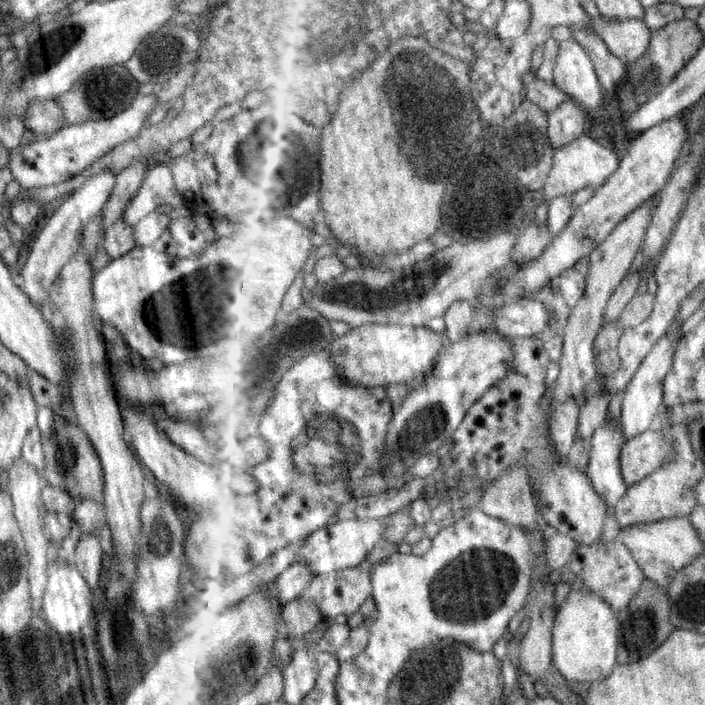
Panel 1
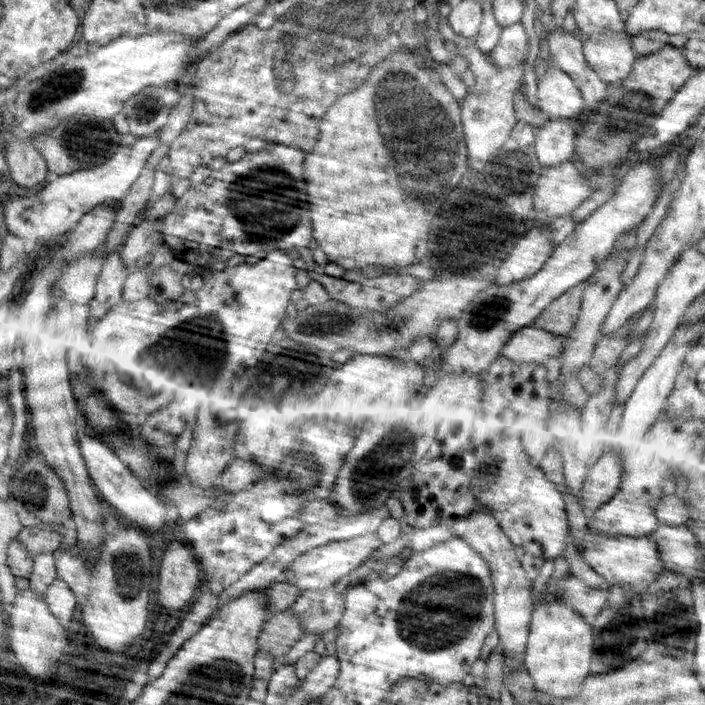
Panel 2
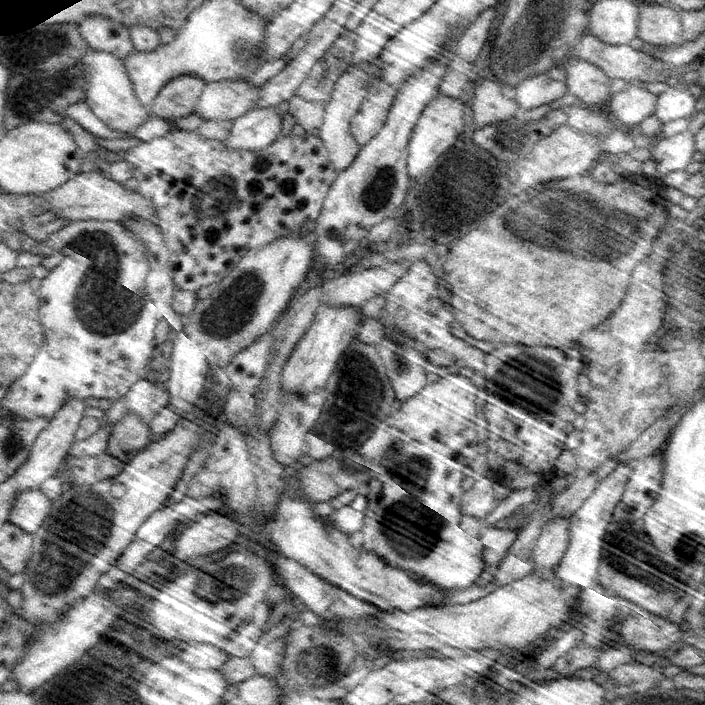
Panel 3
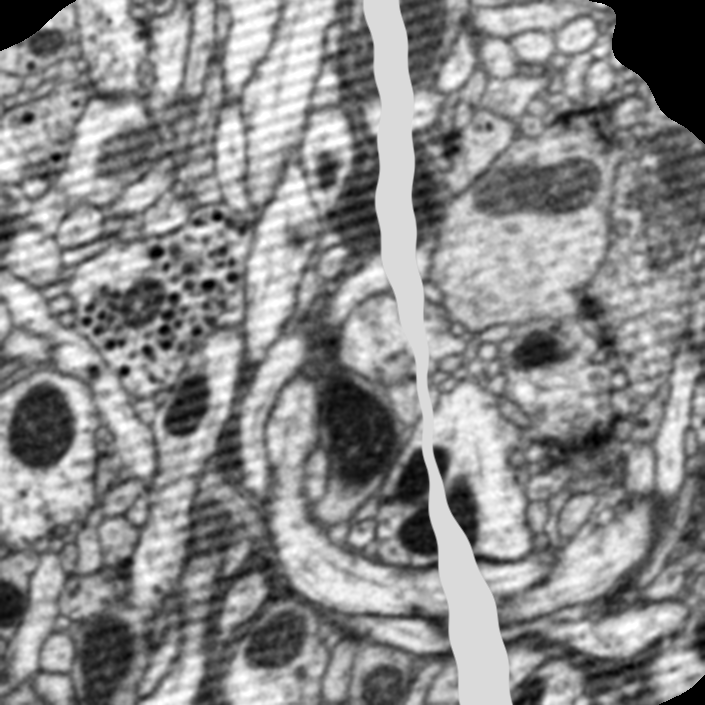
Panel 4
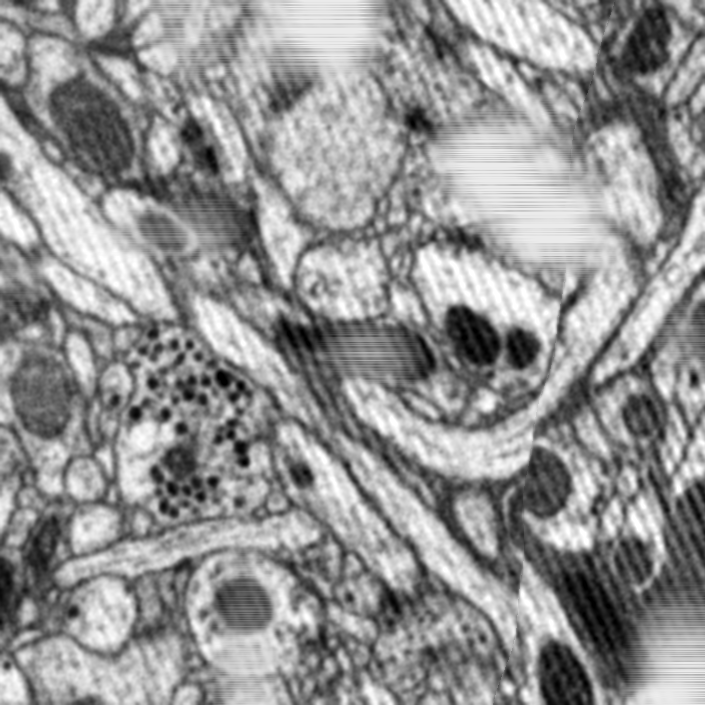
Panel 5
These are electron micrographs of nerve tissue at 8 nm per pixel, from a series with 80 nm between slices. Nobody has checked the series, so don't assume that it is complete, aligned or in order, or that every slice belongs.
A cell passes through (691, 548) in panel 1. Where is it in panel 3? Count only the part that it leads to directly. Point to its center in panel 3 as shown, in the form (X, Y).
(110, 99)

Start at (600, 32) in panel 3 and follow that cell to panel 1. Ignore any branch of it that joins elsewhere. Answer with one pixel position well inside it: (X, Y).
(625, 40)

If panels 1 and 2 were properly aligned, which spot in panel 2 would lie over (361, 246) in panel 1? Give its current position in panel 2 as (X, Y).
(353, 276)

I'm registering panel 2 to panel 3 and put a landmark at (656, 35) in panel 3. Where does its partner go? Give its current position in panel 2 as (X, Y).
(583, 10)

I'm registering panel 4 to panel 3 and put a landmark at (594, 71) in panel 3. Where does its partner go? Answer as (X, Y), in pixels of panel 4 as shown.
(486, 40)

